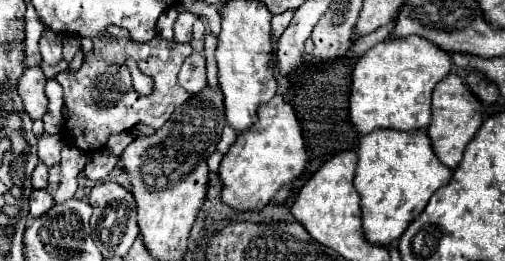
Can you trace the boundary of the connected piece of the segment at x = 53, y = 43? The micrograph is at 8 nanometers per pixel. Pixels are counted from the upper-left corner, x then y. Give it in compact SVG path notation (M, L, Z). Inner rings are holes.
M44 31L42 39L40 39L40 53L44 63L48 65L58 65L60 61L64 61L62 57L62 37L50 31Z

